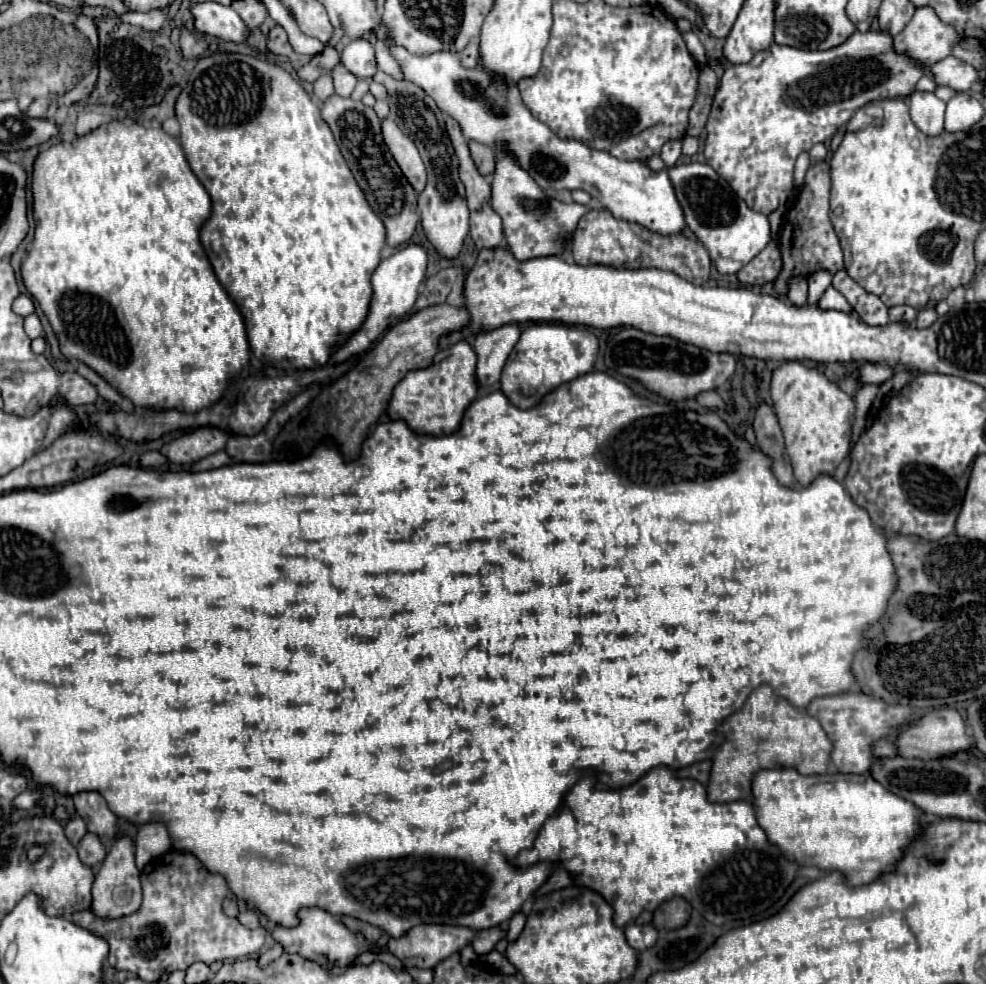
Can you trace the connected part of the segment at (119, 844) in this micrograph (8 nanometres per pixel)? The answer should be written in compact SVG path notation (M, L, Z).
M121 836L111 844L105 860L101 862L95 874L91 910L97 912L97 916L117 918L133 914L139 908L139 904L141 904L141 880L139 880L139 868L135 866L135 846L129 836Z

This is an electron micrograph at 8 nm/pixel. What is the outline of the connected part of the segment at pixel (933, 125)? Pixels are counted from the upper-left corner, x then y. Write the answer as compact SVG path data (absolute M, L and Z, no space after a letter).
M915 92L909 100L909 114L913 124L921 132L929 136L937 136L943 132L945 102L939 100L933 92Z

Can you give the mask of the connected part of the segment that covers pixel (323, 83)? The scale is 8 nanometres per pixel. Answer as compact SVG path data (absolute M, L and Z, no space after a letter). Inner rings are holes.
M327 74L327 76L321 76L321 78L317 78L317 80L313 82L313 96L315 96L319 102L327 100L331 94L333 94L333 80L331 80L329 74Z

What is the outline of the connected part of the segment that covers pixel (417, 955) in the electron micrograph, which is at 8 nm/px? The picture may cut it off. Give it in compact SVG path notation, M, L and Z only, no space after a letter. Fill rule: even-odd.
M419 924L399 940L391 938L387 948L407 968L435 968L441 960L469 944L473 936L475 932L465 926Z

